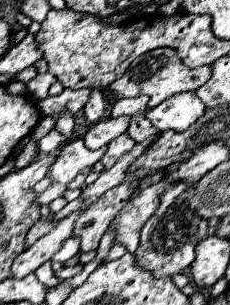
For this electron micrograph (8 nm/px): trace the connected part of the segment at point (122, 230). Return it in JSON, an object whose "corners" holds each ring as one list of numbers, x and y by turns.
{"corners":[[165,181,147,187,133,203,123,207,121,213,115,217,115,221,113,221,113,227,117,229,115,241,123,243,129,253,137,251,139,231,141,231,145,219,149,219,149,215,153,215,153,211,157,209,157,193,161,191,163,185,165,185]]}

